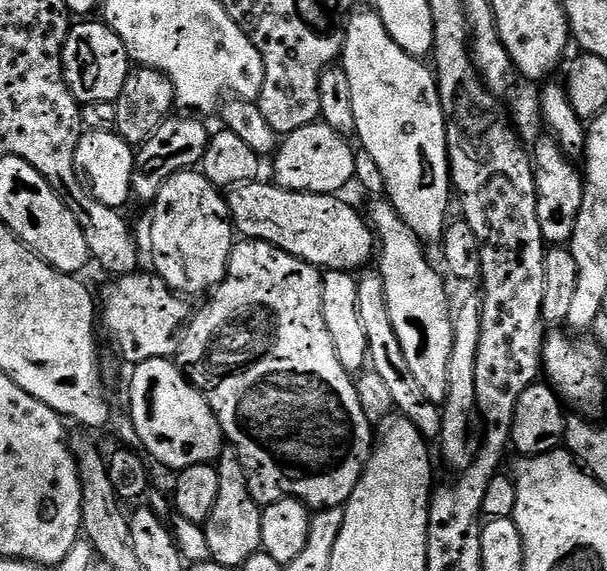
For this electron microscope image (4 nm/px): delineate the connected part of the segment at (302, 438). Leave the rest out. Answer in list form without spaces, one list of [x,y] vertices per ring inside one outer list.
[[[240,239],[231,249],[231,257],[227,263],[227,275],[223,277],[223,283],[210,293],[211,301],[200,312],[198,309],[192,315],[179,342],[177,353],[179,370],[190,380],[194,388],[203,393],[203,397],[209,402],[213,414],[223,428],[226,443],[234,448],[235,453],[239,456],[241,466],[247,475],[247,485],[251,491],[251,497],[260,506],[294,498],[307,505],[311,510],[343,508],[353,494],[371,457],[373,422],[365,414],[365,410],[361,410],[361,398],[357,398],[352,373],[347,372],[345,366],[341,366],[341,362],[337,362],[337,350],[333,350],[333,338],[329,338],[329,326],[325,326],[323,317],[322,289],[323,276],[315,265],[307,264],[304,260],[299,260],[296,256],[291,256],[277,246],[267,244],[264,240]]]

